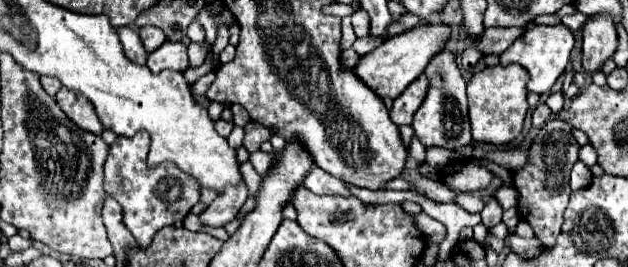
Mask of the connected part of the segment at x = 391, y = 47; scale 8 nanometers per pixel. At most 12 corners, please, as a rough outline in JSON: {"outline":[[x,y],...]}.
{"outline":[[419,25],[363,55],[357,77],[395,99],[451,39]]}

